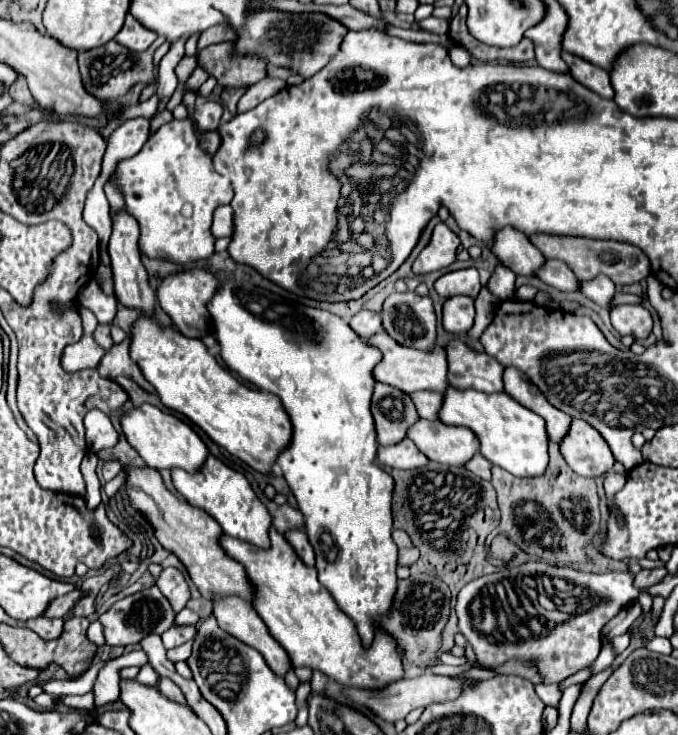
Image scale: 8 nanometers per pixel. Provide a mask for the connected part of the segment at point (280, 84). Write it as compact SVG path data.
M266 77L264 81L260 81L258 85L252 85L252 87L242 95L242 99L238 101L238 113L244 113L244 111L254 109L260 101L268 99L270 95L278 93L278 91L280 91L280 89L284 89L284 87L286 87L286 81Z

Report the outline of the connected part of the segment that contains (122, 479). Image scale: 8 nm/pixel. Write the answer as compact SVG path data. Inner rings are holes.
M122 469L122 471L120 471L120 473L110 481L110 483L106 483L106 487L104 487L106 493L108 493L106 497L112 497L112 495L114 495L114 493L124 485L124 483L126 483L126 469Z

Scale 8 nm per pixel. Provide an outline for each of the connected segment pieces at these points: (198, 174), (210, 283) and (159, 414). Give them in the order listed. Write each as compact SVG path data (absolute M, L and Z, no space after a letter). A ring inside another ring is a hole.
M174 119L162 125L132 159L124 159L118 163L112 179L120 181L120 185L124 187L125 207L138 221L140 228L138 247L142 255L150 259L174 261L180 265L208 259L214 255L216 237L210 231L212 213L222 203L232 201L232 189L230 189L230 181L220 173L216 173L210 155L200 149L198 137L188 119L182 121Z
M190 269L190 271L182 271L166 277L158 287L158 301L182 335L200 339L210 331L208 301L218 293L218 289L220 289L220 281L212 273L204 269Z
M140 405L130 413L122 415L122 429L128 443L140 453L140 457L154 469L186 469L186 471L200 471L202 463L208 459L210 451L198 433L178 419L172 413L164 413L154 405Z

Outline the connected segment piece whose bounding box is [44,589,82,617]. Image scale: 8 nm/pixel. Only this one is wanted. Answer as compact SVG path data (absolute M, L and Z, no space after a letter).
M72 591L72 593L68 593L68 595L64 595L64 597L58 597L58 599L54 599L52 603L50 603L50 609L46 609L46 617L64 617L66 615L66 611L78 601L82 597L82 591Z

